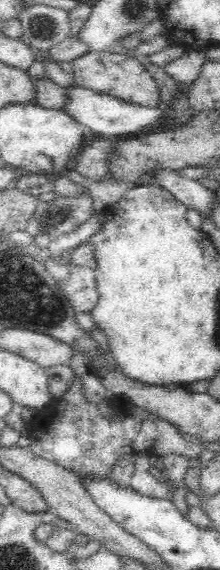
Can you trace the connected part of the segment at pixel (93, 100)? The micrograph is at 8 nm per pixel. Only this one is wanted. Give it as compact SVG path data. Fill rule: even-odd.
M77 83L62 88L64 88L64 94L66 94L63 111L69 117L74 118L86 131L94 135L121 139L165 125L163 111L160 107L137 105L130 101L118 99L118 97L114 97L109 93L94 91L90 87L78 85Z

